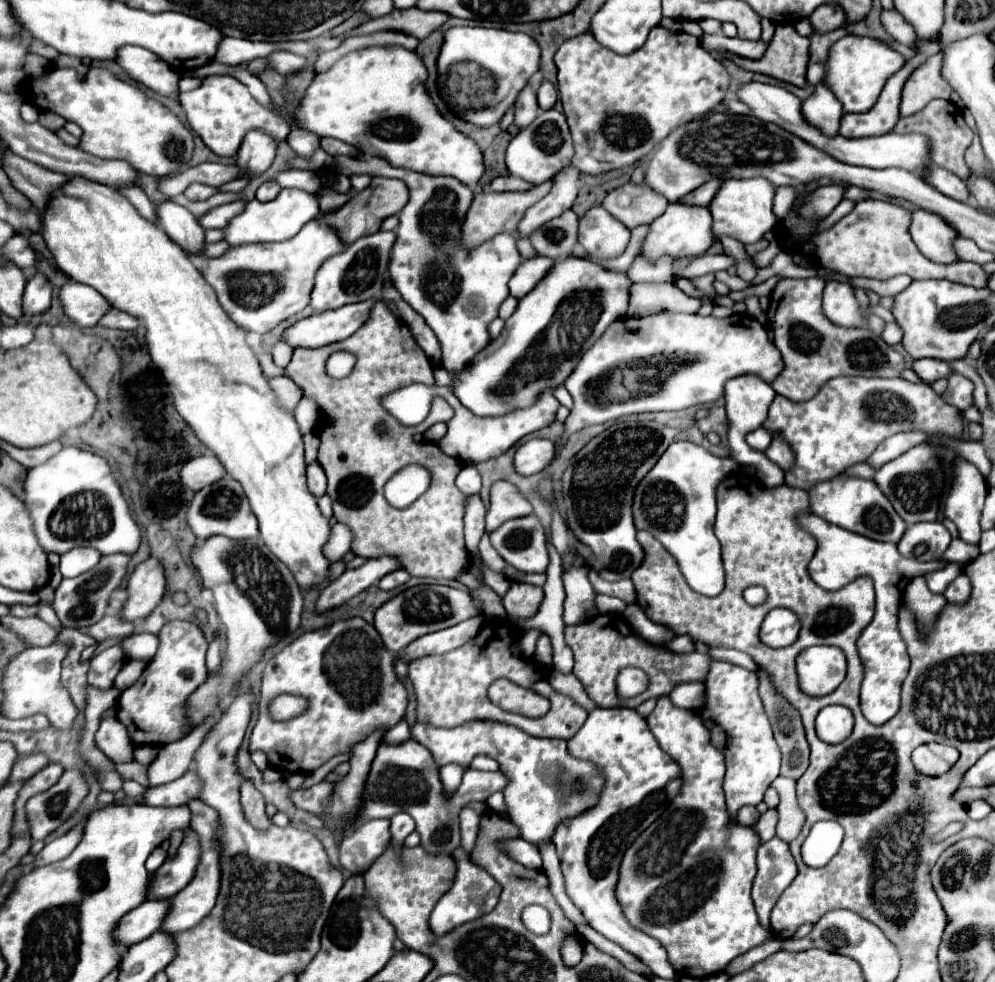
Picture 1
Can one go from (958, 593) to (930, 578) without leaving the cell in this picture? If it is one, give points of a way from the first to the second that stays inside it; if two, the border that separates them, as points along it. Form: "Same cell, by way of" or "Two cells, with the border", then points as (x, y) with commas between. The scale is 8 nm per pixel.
Two cells, with the border (943, 594), (945, 592), (945, 589), (949, 586), (949, 583), (951, 583), (951, 581), (954, 581), (960, 574), (963, 573)

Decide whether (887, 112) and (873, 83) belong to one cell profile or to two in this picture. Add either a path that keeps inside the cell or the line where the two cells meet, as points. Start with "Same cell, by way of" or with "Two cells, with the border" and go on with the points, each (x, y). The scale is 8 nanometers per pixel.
Two cells, with the border (844, 114), (863, 114), (870, 111), (879, 100), (879, 95), (885, 83), (905, 66), (906, 61)

